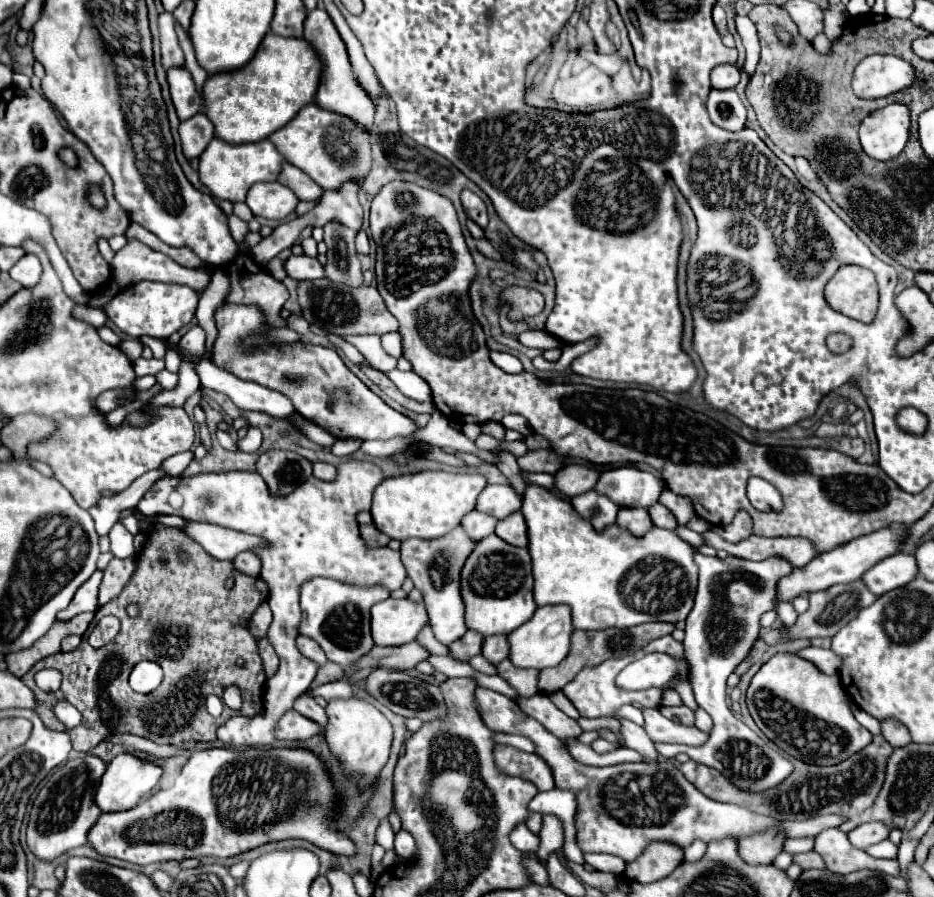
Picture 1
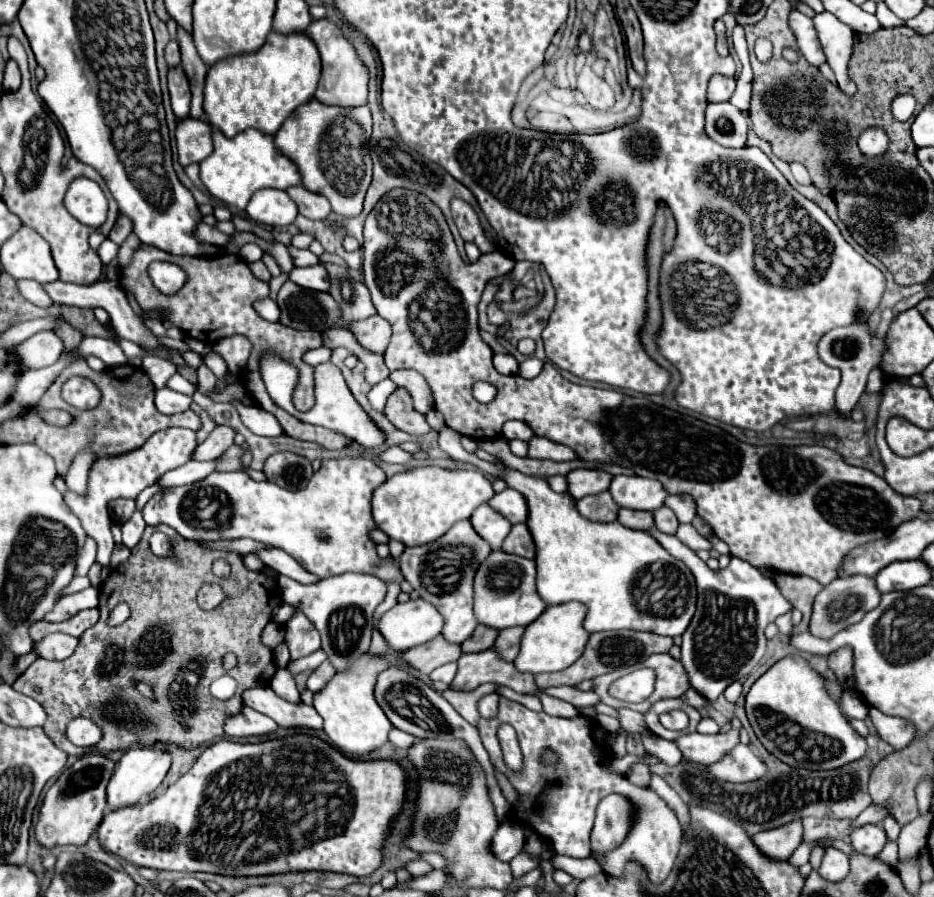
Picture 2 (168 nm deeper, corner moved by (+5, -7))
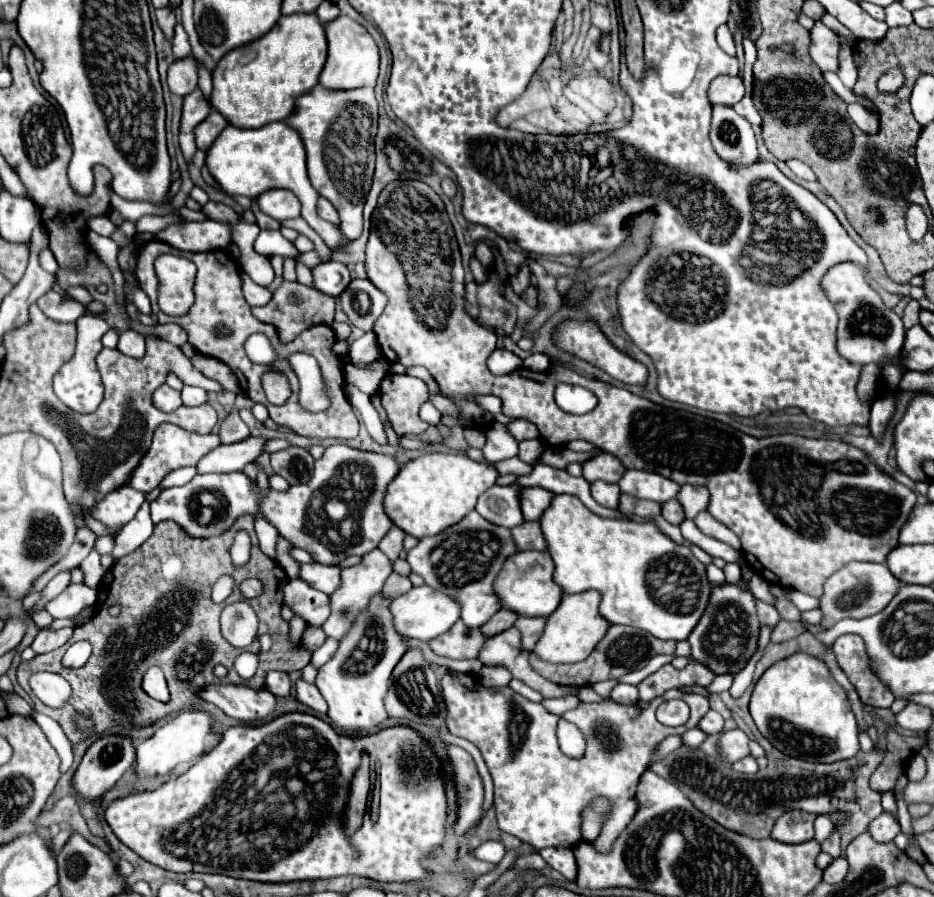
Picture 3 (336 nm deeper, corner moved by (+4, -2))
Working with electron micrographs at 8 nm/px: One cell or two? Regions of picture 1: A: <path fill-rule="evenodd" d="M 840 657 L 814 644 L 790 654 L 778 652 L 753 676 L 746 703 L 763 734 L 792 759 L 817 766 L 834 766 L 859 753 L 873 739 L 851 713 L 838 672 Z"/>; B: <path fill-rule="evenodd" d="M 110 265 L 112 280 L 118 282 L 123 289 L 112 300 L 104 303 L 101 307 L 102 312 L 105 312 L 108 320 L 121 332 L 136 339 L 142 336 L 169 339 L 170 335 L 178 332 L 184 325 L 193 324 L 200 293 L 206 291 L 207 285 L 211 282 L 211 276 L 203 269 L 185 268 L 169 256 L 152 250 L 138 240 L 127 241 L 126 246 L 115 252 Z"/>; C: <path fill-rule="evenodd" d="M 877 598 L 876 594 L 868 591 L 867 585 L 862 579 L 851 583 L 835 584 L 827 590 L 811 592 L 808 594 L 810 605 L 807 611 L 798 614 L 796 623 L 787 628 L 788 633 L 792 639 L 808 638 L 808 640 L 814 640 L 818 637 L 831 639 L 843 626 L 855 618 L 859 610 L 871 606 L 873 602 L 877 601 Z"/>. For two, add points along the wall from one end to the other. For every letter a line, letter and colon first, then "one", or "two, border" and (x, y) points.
A: two, border (796, 654), (812, 661), (823, 672), (837, 675)
B: two, border (123, 288), (140, 280), (155, 280), (188, 285), (199, 293)
C: one

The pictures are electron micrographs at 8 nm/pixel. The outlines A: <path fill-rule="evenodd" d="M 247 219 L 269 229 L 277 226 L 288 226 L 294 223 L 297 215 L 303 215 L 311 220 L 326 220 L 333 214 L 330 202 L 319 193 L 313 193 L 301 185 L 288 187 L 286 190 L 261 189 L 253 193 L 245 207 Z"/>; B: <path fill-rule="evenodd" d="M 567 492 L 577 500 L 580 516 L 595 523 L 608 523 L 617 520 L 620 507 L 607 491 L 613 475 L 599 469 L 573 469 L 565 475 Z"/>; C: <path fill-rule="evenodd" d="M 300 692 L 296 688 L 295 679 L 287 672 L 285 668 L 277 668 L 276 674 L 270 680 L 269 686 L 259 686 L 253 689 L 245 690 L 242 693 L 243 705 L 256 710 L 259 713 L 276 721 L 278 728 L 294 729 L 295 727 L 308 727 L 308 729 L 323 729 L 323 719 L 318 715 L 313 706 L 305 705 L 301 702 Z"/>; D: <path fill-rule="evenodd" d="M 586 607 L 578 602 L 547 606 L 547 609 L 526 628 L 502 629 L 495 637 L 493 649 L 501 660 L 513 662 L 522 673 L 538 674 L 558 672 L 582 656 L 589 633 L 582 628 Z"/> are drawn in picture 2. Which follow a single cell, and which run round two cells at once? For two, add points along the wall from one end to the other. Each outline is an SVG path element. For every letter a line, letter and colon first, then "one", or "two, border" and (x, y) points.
A: two, border (285, 190), (287, 196), (296, 205), (299, 213)
B: two, border (606, 490), (582, 496), (577, 500)
C: two, border (268, 686), (283, 700), (290, 703), (301, 702)
D: two, border (525, 628), (520, 637), (518, 652), (513, 658), (513, 662)

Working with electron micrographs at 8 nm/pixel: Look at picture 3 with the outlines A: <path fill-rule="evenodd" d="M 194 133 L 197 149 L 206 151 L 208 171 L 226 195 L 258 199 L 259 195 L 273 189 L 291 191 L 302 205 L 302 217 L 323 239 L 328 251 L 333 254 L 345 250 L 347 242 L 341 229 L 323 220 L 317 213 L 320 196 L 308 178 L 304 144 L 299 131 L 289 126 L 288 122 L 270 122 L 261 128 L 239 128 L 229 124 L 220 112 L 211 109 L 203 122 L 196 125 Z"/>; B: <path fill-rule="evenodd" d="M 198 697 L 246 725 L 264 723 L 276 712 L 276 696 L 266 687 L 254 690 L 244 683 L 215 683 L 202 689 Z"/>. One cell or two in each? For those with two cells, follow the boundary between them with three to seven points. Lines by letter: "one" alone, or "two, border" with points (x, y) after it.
A: two, border (229, 124), (216, 137), (205, 150)
B: one

